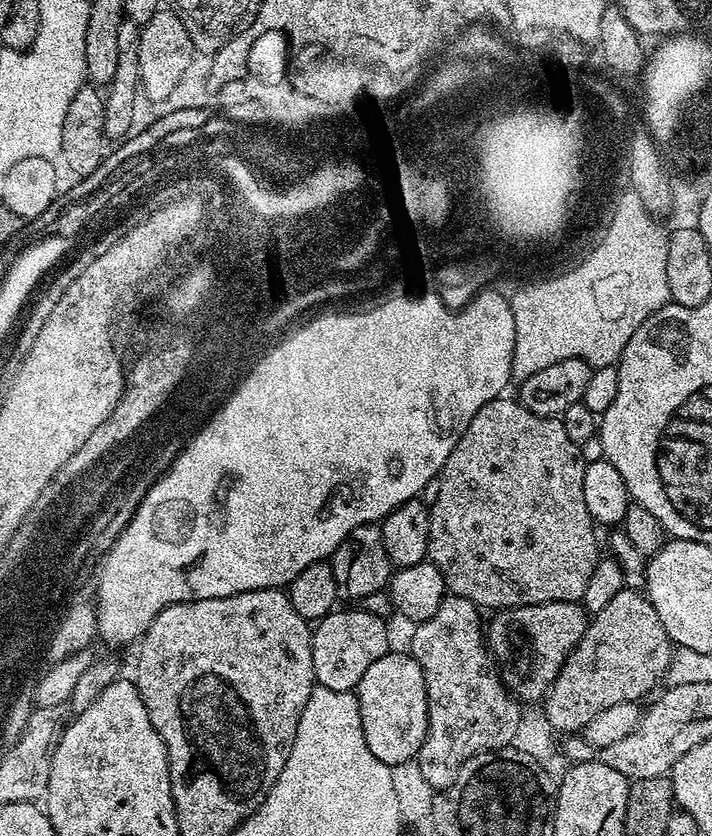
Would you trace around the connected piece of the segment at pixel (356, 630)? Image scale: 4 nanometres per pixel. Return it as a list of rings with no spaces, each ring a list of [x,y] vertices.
[[[333,610],[329,616],[315,621],[312,628],[312,657],[314,674],[319,687],[326,690],[350,692],[356,689],[362,674],[390,650],[385,617],[363,610],[340,612]]]

